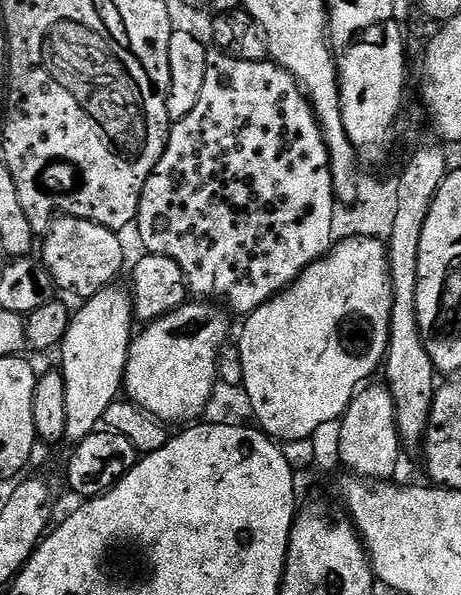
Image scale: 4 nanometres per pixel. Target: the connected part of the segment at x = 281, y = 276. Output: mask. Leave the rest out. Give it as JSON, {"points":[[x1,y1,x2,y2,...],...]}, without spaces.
{"points":[[211,54,207,58,205,86,201,86,201,98,197,98,197,106,193,106,193,110,184,120,174,121,165,150,157,162,155,171,145,182,145,190,139,203,137,229,139,228,139,240,147,247,144,249,150,255,173,258,173,262,181,266,188,289,194,295,195,292,199,295,196,297,210,298,226,306,232,313,235,311,250,314,265,301,272,300,278,292,284,292,310,264,317,262,331,250,332,215,336,203,327,143,323,141,319,119,315,116,311,103,304,96,299,83,274,62,245,62,234,60,231,56]]}

